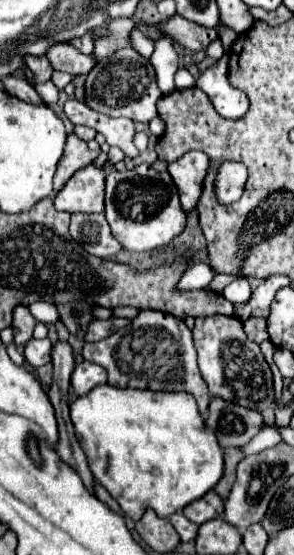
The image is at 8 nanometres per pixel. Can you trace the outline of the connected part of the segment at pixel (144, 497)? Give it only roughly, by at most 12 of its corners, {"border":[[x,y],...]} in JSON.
{"border":[[190,393],[70,403],[94,479],[134,521],[208,493],[224,451]]}

